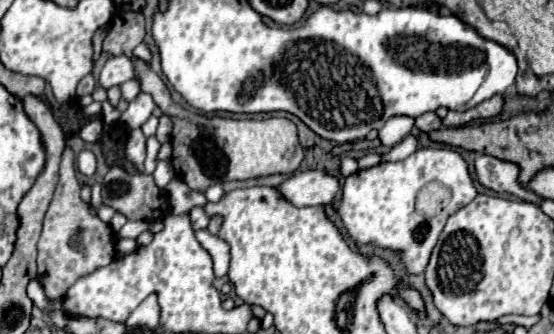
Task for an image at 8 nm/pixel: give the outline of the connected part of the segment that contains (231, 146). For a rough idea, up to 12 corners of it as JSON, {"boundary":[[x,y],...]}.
{"boundary":[[132,58],[140,90],[172,118],[172,168],[192,190],[292,174],[288,118],[204,118]]}

